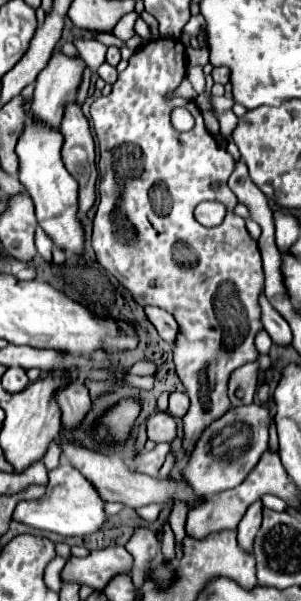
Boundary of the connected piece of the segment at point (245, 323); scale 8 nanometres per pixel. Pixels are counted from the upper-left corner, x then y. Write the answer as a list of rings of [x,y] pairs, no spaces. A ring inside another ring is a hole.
[[[179,39],[149,41],[129,59],[113,91],[91,103],[89,113],[101,149],[97,165],[99,207],[93,221],[91,245],[97,263],[127,287],[139,305],[143,305],[145,299],[145,305],[169,311],[179,323],[179,333],[173,343],[173,363],[191,399],[189,413],[183,417],[183,453],[187,459],[203,431],[231,409],[227,397],[227,379],[231,371],[255,361],[259,355],[253,339],[255,333],[263,329],[261,309],[257,309],[257,295],[263,289],[263,269],[257,241],[249,235],[245,219],[233,213],[239,201],[227,187],[227,179],[235,169],[235,159],[207,131],[195,101],[167,97],[183,81],[185,69],[185,45]],[[175,107],[185,107],[195,117],[195,127],[191,131],[179,133],[171,125],[171,111]],[[215,181],[221,183],[219,191],[211,191],[211,183]],[[201,201],[219,201],[225,205],[227,215],[221,225],[203,227],[195,221],[193,211]]]

